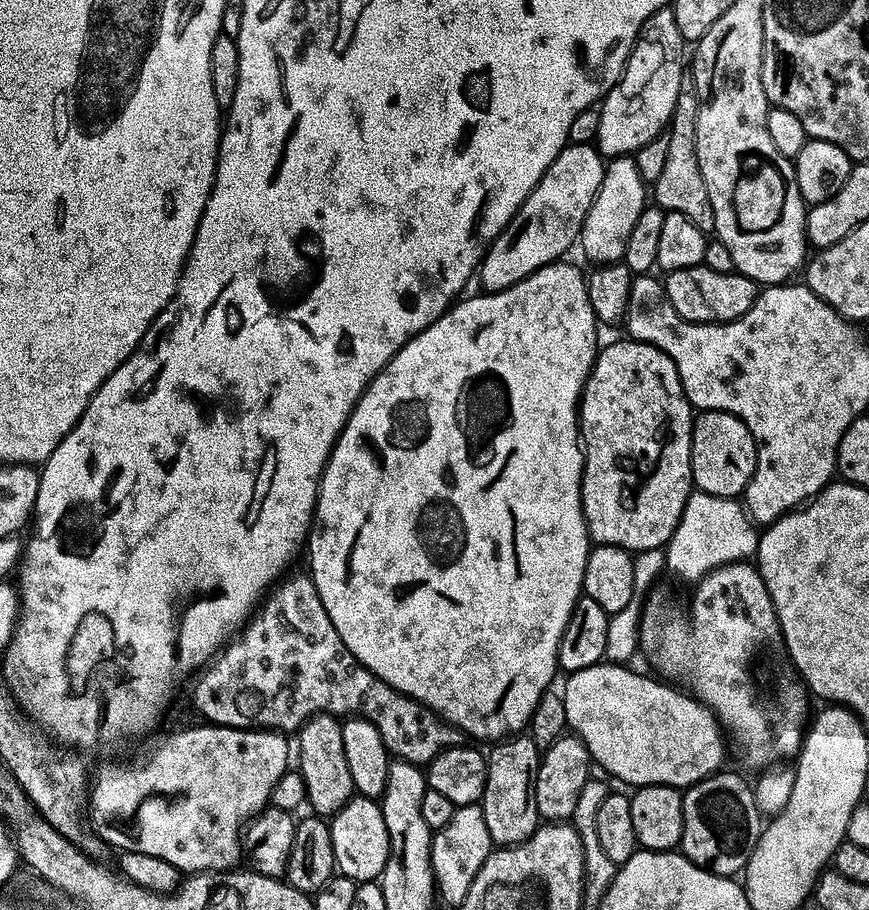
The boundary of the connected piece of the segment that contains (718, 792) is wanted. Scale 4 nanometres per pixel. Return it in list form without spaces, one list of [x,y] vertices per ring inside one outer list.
[[[724,770],[687,789],[683,798],[683,855],[691,864],[716,876],[739,877],[747,868],[762,831],[762,813],[756,805],[753,785]]]

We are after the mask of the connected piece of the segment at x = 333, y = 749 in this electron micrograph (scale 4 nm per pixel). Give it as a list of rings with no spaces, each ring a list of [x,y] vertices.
[[[318,715],[299,731],[300,765],[298,771],[306,782],[308,804],[320,818],[337,816],[357,795],[350,766],[346,762],[346,746],[342,738],[342,724],[337,717]]]

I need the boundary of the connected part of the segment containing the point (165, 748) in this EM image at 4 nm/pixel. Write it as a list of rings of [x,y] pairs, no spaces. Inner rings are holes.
[[[203,726],[203,727],[204,727],[204,728],[192,728],[192,729],[190,729],[190,730],[189,730],[189,732],[180,732],[180,733],[178,733],[178,734],[177,734],[177,736],[172,736],[172,737],[170,737],[170,738],[169,738],[169,740],[168,740],[168,741],[166,741],[166,742],[165,742],[165,744],[164,744],[164,745],[162,745],[162,746],[161,746],[161,748],[160,748],[160,749],[158,749],[158,750],[157,750],[157,752],[156,752],[156,753],[154,753],[154,754],[153,754],[153,756],[152,756],[152,757],[150,757],[150,758],[149,758],[149,760],[148,760],[148,761],[146,761],[146,762],[145,762],[145,764],[144,764],[144,765],[142,765],[142,766],[141,766],[141,768],[104,768],[104,769],[102,769],[102,770],[101,770],[101,772],[100,772],[100,773],[98,773],[98,774],[96,774],[96,773],[95,773],[95,776],[94,776],[94,783],[93,783],[93,784],[92,784],[92,785],[91,785],[91,788],[90,788],[90,820],[91,820],[91,816],[92,816],[92,828],[93,828],[93,830],[94,830],[94,831],[96,831],[96,832],[97,832],[97,834],[98,834],[98,835],[100,835],[100,836],[101,836],[101,838],[102,838],[102,839],[104,839],[104,840],[105,840],[105,842],[106,842],[106,843],[108,843],[108,844],[113,844],[113,846],[114,846],[114,847],[116,847],[116,848],[121,848],[121,850],[122,850],[122,851],[124,851],[124,852],[141,852],[141,854],[142,854],[142,855],[144,855],[144,856],[149,856],[149,858],[150,858],[150,859],[152,859],[152,860],[161,860],[161,862],[162,862],[162,863],[164,863],[164,864],[169,864],[169,866],[170,866],[170,867],[172,867],[172,868],[177,868],[177,870],[178,870],[178,871],[180,871],[180,872],[184,872],[184,873],[183,873],[183,874],[207,874],[207,873],[210,873],[210,872],[231,872],[231,871],[233,871],[233,870],[236,870],[236,869],[239,869],[239,868],[240,868],[240,867],[241,867],[241,864],[240,864],[240,859],[241,859],[241,860],[242,860],[242,861],[243,861],[243,860],[244,860],[244,859],[245,859],[245,856],[246,856],[246,853],[245,853],[245,851],[244,851],[244,842],[243,842],[243,839],[242,839],[242,833],[243,833],[243,832],[244,832],[244,831],[245,831],[245,828],[246,828],[246,825],[247,825],[247,824],[248,824],[248,823],[249,823],[249,822],[251,822],[251,821],[253,821],[253,820],[255,820],[255,819],[256,819],[256,817],[257,817],[257,816],[259,816],[259,815],[260,815],[260,813],[261,813],[261,812],[263,812],[263,811],[264,811],[264,809],[265,809],[265,808],[267,808],[267,807],[269,807],[269,805],[271,805],[271,802],[272,802],[272,795],[273,795],[273,794],[274,794],[274,790],[275,790],[275,789],[276,789],[276,787],[277,787],[277,786],[278,786],[278,782],[282,782],[282,778],[283,778],[283,777],[284,777],[284,775],[286,775],[286,774],[287,774],[287,773],[288,773],[288,772],[289,772],[289,771],[290,771],[290,764],[288,764],[288,740],[289,740],[289,737],[288,737],[288,736],[287,736],[287,735],[284,735],[284,734],[281,734],[281,733],[280,733],[280,732],[279,732],[279,731],[265,731],[265,730],[245,730],[245,729],[244,729],[244,728],[226,728],[226,727],[223,727],[223,726]],[[156,788],[157,788],[157,790],[158,790],[158,791],[160,791],[160,792],[161,792],[161,794],[162,794],[162,795],[164,795],[164,796],[169,796],[169,798],[170,798],[170,799],[172,799],[172,800],[167,800],[167,798],[166,798],[166,797],[164,797],[164,796],[152,796],[152,795],[154,795],[154,794],[155,794],[155,792],[156,792]]]

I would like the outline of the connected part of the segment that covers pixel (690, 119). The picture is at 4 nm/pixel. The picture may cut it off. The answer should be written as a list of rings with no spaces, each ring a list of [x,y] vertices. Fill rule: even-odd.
[[[686,78],[682,82],[682,90],[678,94],[678,106],[672,115],[672,123],[667,129],[666,135],[669,140],[669,154],[666,157],[666,166],[663,167],[662,176],[658,178],[654,185],[654,200],[659,207],[663,208],[665,213],[677,212],[683,216],[688,216],[699,225],[705,223],[710,216],[708,204],[708,191],[706,182],[702,178],[702,166],[698,162],[698,114],[700,113],[700,99],[696,97],[696,81],[692,78]]]

